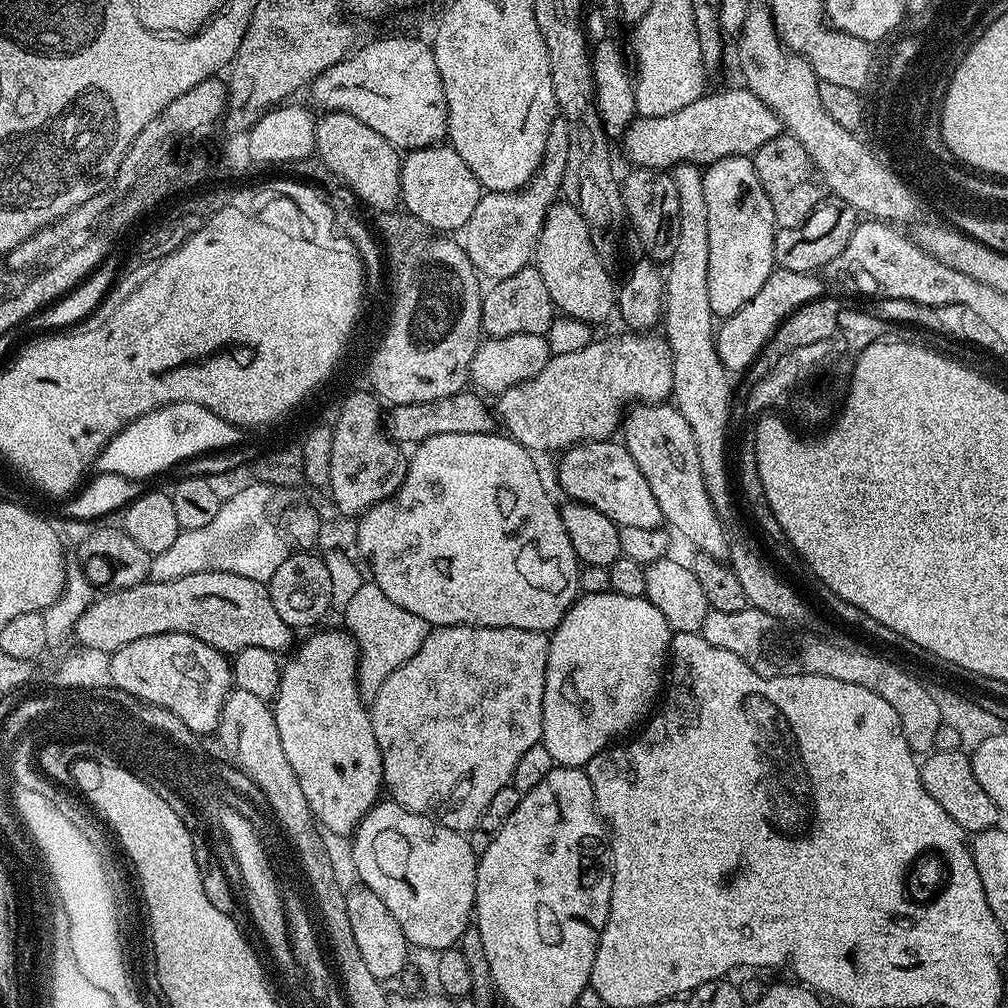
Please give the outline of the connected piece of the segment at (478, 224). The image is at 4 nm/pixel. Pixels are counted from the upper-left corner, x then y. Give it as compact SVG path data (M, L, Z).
M563 118L550 122L546 150L540 168L525 188L516 192L485 191L480 197L470 222L462 229L462 243L477 273L489 281L505 280L510 274L529 267L536 250L536 239L544 225L548 207L557 203L566 174L566 157L570 151L570 130Z

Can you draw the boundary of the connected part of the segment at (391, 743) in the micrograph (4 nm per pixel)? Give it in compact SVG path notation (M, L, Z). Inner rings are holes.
M465 624L449 628L433 627L429 631L426 642L418 646L418 654L414 654L410 662L402 662L402 666L398 666L398 670L394 670L394 674L390 674L386 682L382 682L382 690L378 690L378 694L370 701L374 738L378 738L378 750L382 754L382 770L387 795L406 810L428 816L436 823L455 832L467 834L473 828L479 828L482 814L486 806L490 806L494 794L511 785L514 766L518 766L522 754L526 754L530 746L542 741L542 698L546 686L547 657L548 636L543 632L517 628L475 628Z

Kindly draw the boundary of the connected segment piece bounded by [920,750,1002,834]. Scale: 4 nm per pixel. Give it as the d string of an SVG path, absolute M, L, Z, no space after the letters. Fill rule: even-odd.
M933 751L925 755L920 764L920 777L922 786L926 786L926 794L930 794L930 798L934 798L934 802L938 802L938 806L942 806L942 810L946 810L946 814L950 814L950 818L954 818L954 822L958 822L965 832L975 834L997 827L999 820L996 819L1001 819L1002 813L990 794L978 786L978 778L974 778L972 761L967 751Z

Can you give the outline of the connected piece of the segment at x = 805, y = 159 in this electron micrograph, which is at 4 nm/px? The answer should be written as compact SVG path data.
M781 134L770 138L766 146L754 153L752 161L758 170L758 182L762 182L762 190L766 190L770 206L774 206L777 228L789 228L806 222L806 218L810 218L810 214L819 206L820 201L825 199L824 179L811 160L810 154L795 137Z

